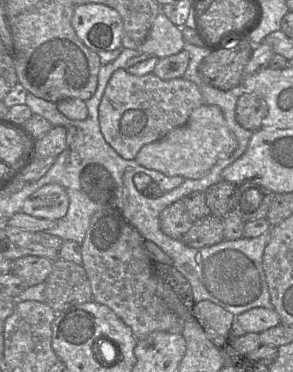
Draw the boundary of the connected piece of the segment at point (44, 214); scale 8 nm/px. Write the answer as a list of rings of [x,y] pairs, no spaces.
[[[46,184],[31,194],[22,206],[22,212],[35,217],[59,220],[68,211],[69,197],[63,186]]]

